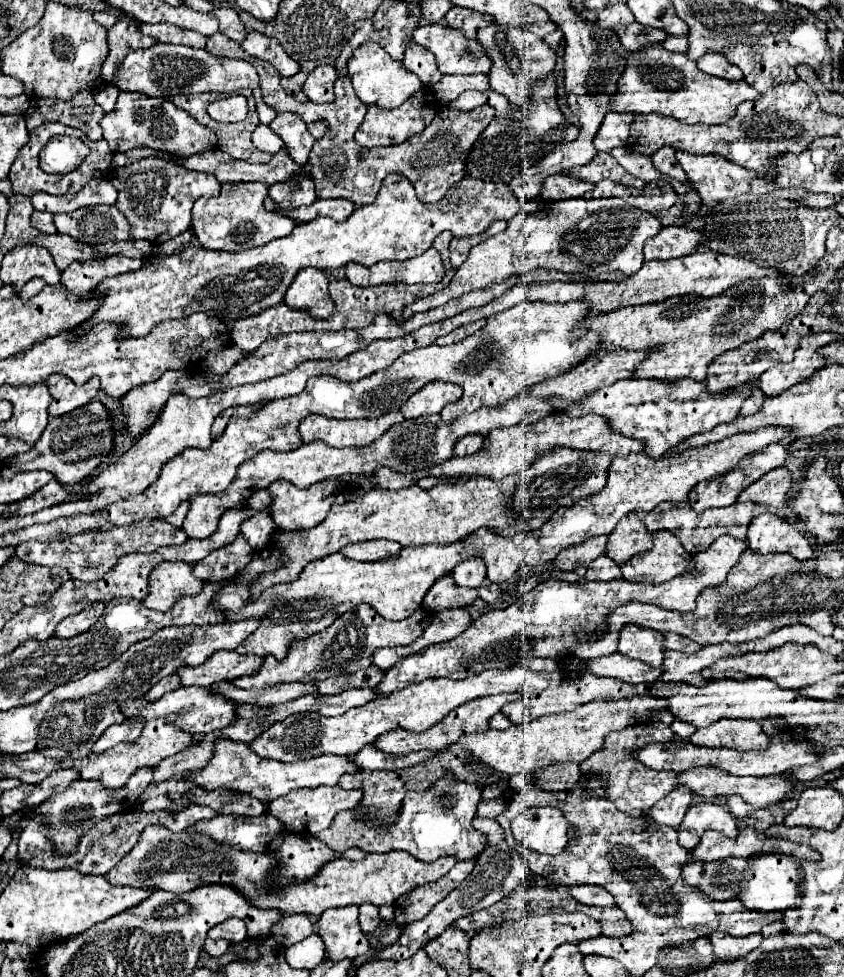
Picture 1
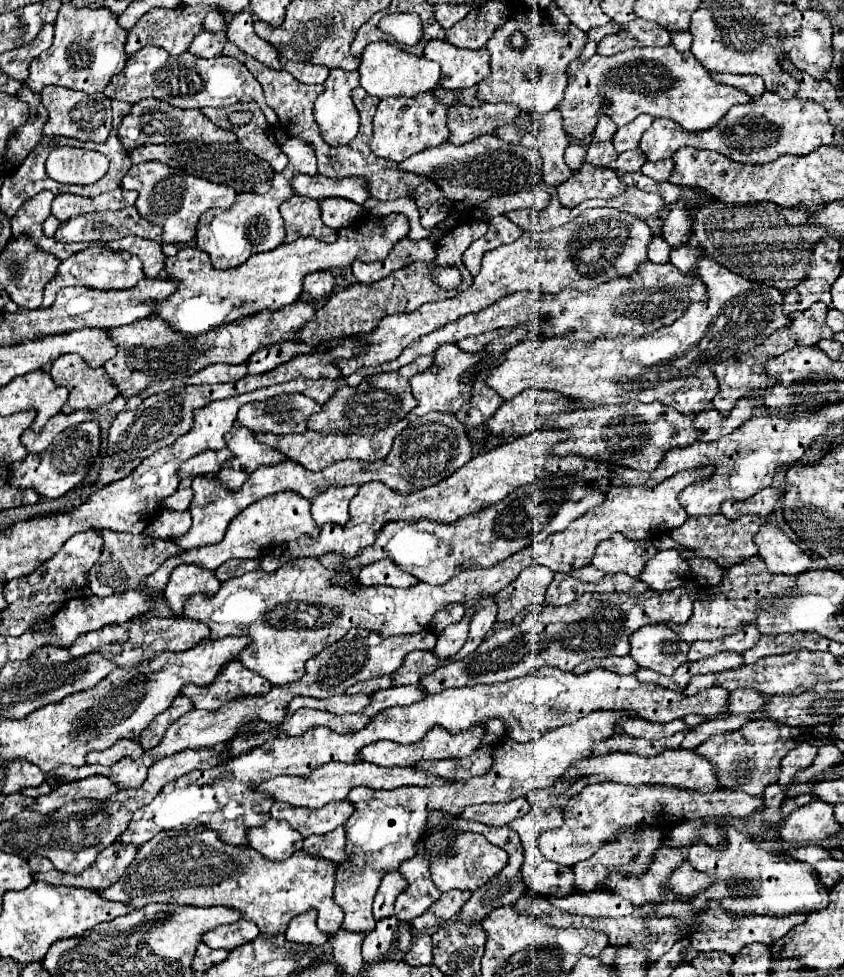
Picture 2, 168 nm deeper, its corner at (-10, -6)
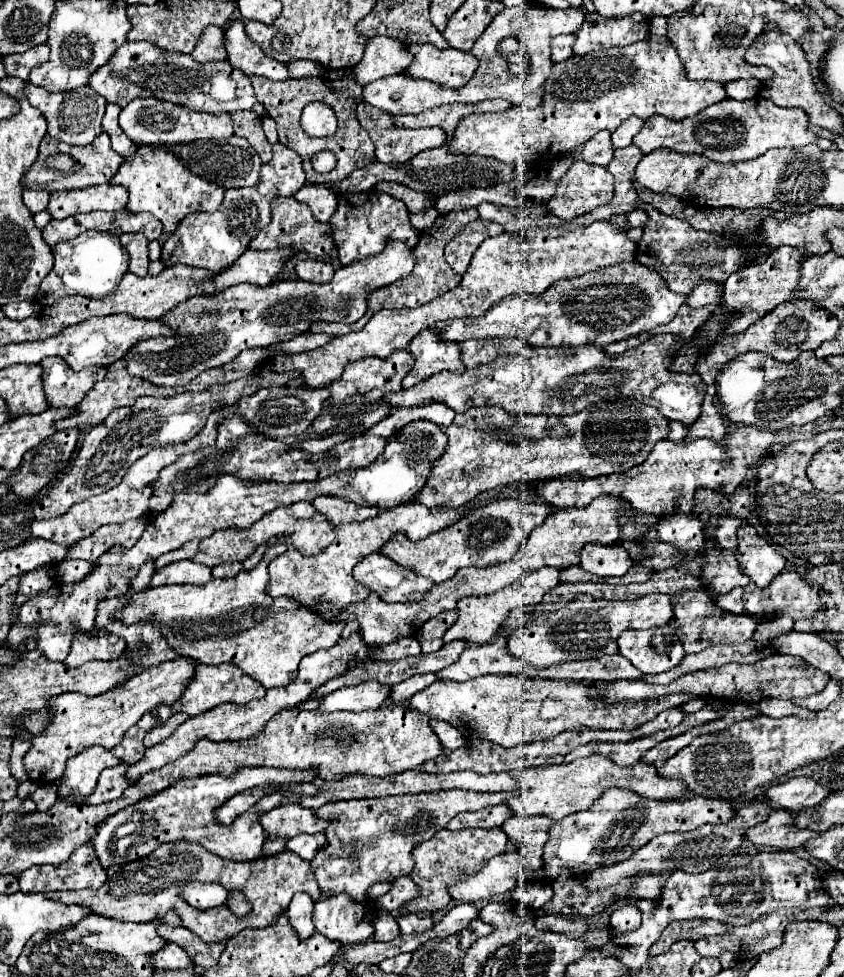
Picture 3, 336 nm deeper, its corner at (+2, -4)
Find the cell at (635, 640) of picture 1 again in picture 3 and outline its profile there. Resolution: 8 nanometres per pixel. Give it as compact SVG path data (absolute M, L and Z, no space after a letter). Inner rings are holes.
M673 626L627 630L617 638L619 654L645 674L659 674L675 668L685 652Z

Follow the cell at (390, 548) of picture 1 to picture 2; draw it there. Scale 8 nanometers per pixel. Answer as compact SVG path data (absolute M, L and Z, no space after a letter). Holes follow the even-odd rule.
M379 560L369 566L363 566L359 572L359 582L365 586L397 586L397 588L409 588L415 582L419 582L415 576L403 572L399 566L395 566L391 560Z

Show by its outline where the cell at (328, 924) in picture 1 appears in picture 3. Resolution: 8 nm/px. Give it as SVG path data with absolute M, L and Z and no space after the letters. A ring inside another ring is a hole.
M445 790L431 794L405 794L391 798L373 798L373 800L347 800L347 802L331 802L315 810L321 820L331 822L325 830L327 846L323 846L317 856L311 860L311 868L319 882L321 892L327 894L349 894L353 900L365 900L365 892L375 882L393 882L399 876L411 874L415 860L411 858L411 850L429 838L435 836L445 824L459 812L465 810L481 810L485 806L503 804L511 798L509 792L467 792L467 790Z

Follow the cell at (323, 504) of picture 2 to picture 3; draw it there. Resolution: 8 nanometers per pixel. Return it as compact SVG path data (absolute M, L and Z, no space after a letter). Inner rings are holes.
M331 496L315 498L313 506L321 514L325 514L329 518L329 522L335 526L345 524L345 522L353 522L353 520L363 522L363 520L375 518L381 512L377 506L357 506L353 502L347 502L341 498L331 498Z

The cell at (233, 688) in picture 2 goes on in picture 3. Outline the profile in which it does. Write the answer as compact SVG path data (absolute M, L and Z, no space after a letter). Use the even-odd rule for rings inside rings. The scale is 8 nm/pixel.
M195 662L195 678L193 678L193 682L187 684L187 690L181 694L181 698L175 704L159 706L157 708L157 718L159 718L159 722L167 722L167 718L171 718L171 714L175 714L175 712L185 712L189 716L197 716L197 714L209 712L215 706L225 704L225 702L247 704L251 700L263 698L265 692L267 692L267 688L259 686L259 682L255 682L255 678L251 678L249 674L243 674L243 670L239 670L237 666L231 666L231 664L203 666L201 662Z

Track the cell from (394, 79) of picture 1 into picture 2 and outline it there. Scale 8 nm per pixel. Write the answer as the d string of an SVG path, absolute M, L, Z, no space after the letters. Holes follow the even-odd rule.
M373 42L369 44L363 54L361 54L361 64L359 64L359 84L361 88L369 94L375 96L379 100L387 98L387 96L405 96L405 98L413 98L421 92L429 92L433 88L439 86L439 64L427 60L427 58L419 58L413 54L407 54L387 42Z

